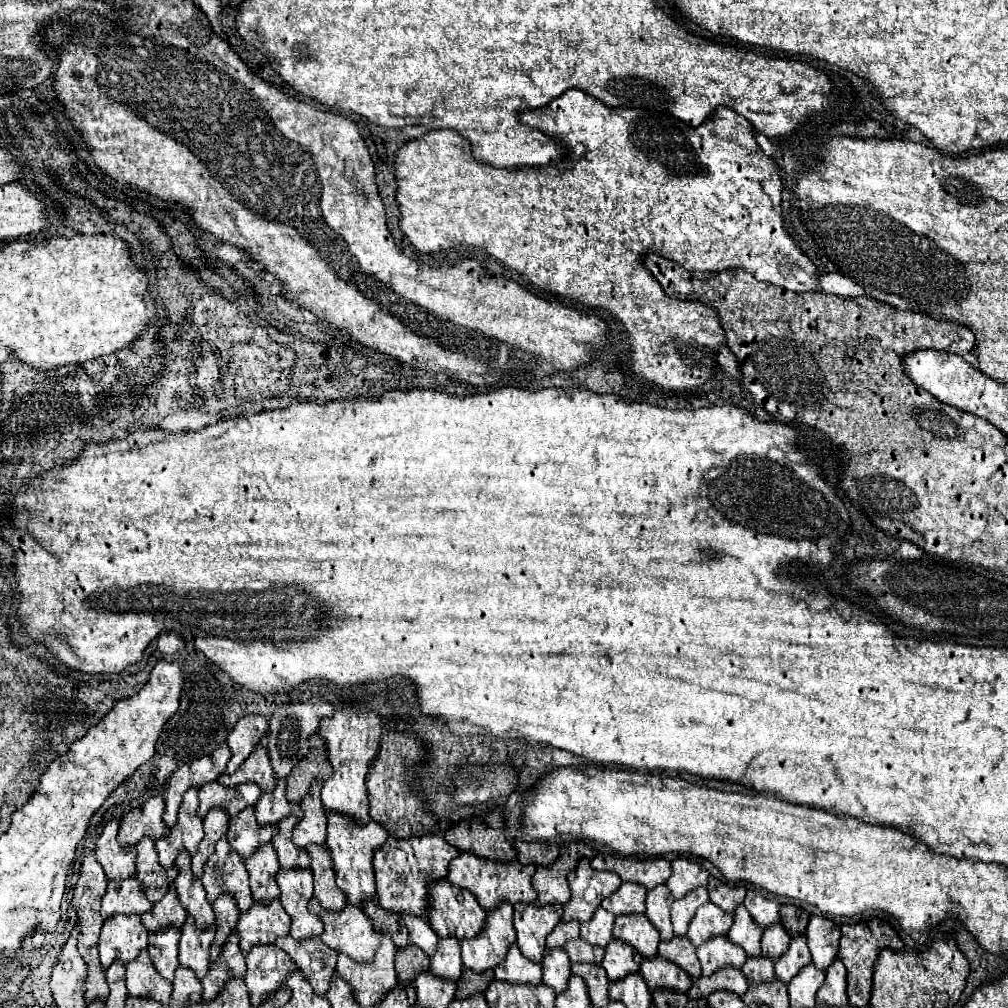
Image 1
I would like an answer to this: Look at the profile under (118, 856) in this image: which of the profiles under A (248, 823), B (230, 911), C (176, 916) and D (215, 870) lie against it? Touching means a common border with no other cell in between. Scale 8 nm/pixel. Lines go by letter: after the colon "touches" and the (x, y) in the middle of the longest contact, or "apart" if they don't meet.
A: apart
B: apart
C: apart
D: apart

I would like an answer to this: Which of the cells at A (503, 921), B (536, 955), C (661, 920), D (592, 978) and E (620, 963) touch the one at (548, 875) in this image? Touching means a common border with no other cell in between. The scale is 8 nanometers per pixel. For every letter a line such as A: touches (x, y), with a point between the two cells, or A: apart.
A: apart
B: touches (548, 904)
C: apart
D: apart
E: apart

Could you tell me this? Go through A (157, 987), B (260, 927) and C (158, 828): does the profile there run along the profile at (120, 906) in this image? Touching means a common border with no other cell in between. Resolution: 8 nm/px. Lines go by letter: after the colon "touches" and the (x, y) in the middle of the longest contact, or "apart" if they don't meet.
A: apart
B: apart
C: apart

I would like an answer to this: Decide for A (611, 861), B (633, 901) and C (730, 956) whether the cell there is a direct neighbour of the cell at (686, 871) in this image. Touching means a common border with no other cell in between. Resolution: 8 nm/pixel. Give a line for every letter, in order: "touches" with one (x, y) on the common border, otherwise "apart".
A: touches (671, 872)
B: apart
C: apart

